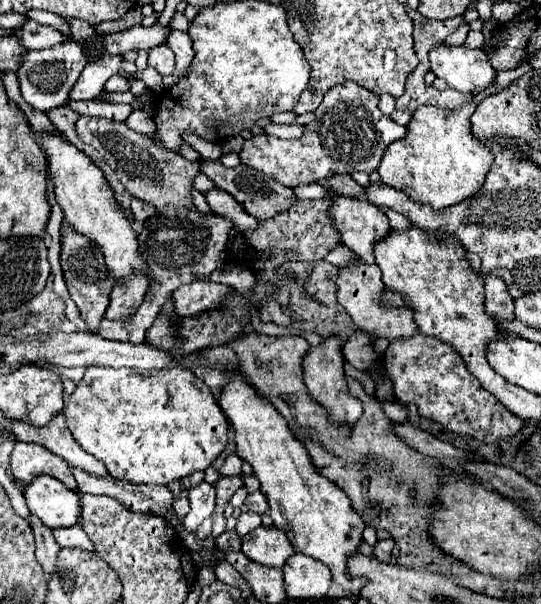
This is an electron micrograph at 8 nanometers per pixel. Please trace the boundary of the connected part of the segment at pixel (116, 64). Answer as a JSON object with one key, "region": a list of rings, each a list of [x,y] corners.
{"region":[[[106,55],[98,63],[88,63],[76,85],[72,87],[74,91],[70,91],[70,101],[96,99],[102,93],[104,83],[120,69],[128,73],[136,73],[136,65],[132,61],[124,61],[122,57],[114,57],[114,55]]]}

